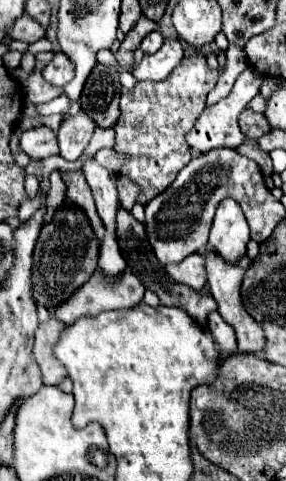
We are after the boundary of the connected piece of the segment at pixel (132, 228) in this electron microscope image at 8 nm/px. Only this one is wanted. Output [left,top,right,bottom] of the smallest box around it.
[117,209,217,325]

